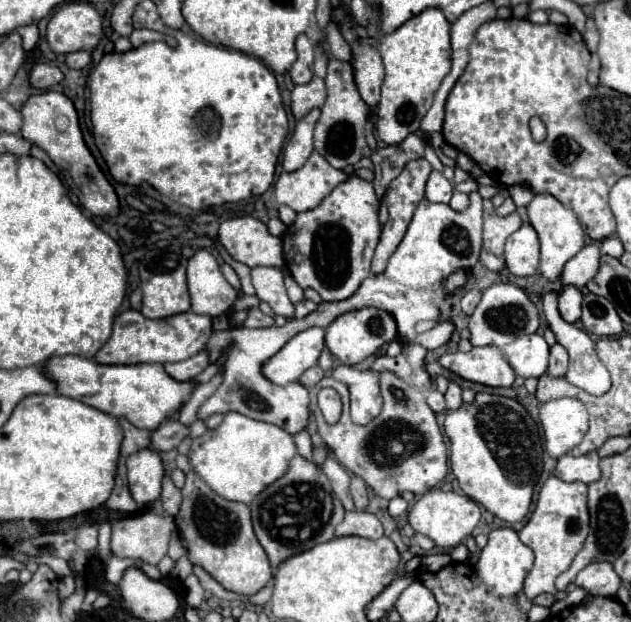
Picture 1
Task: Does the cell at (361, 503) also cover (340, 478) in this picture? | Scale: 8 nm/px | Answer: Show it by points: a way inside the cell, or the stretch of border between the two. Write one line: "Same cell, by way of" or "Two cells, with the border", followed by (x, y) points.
Two cells, with the border (353, 475), (350, 484), (350, 492), (356, 510)

